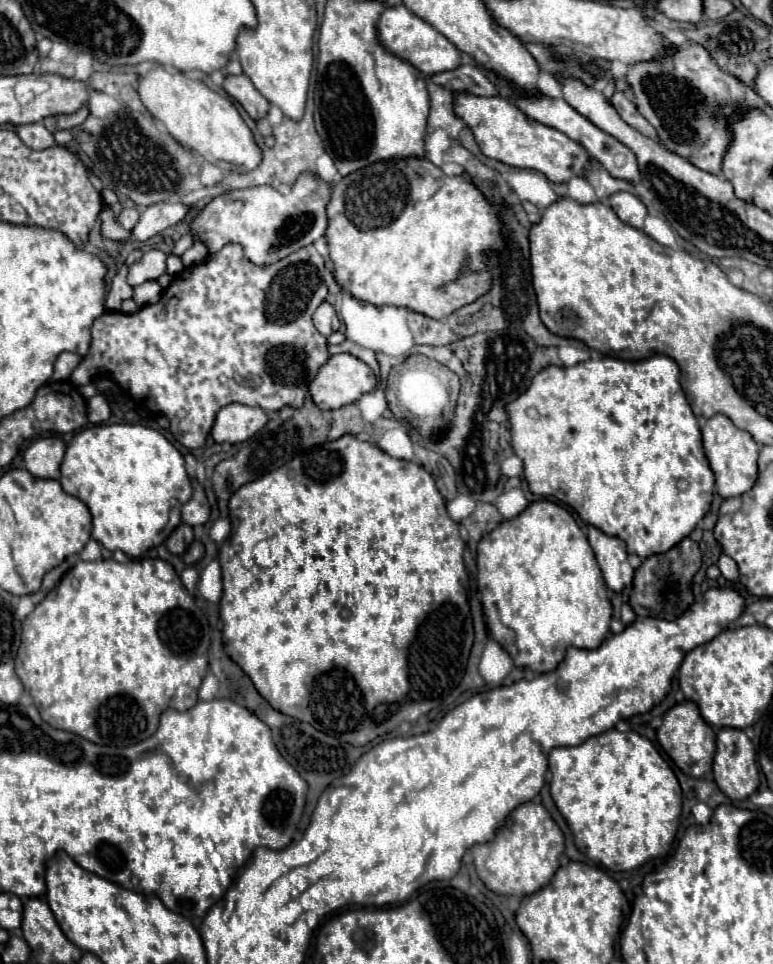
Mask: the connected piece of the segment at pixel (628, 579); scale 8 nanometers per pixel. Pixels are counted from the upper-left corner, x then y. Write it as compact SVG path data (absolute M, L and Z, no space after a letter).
M596 527L588 529L588 541L602 569L604 581L612 591L622 591L633 582L634 569L628 563L626 543L618 537L610 537Z

